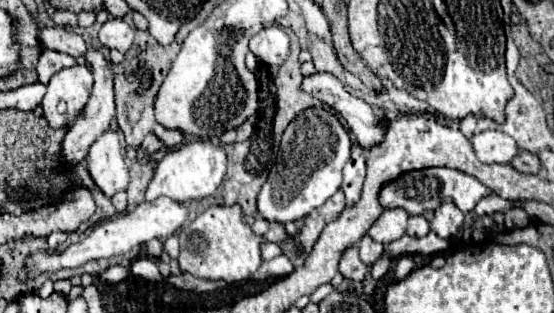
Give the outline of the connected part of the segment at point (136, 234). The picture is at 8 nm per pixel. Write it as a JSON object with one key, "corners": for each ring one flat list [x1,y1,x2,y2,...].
{"corners":[[160,197,160,199,154,199,154,201,144,201,132,213,124,213,124,215,118,215,114,219,100,221,80,243,70,245,60,255,50,253,50,251,32,253,26,267,20,271,20,279,26,281,28,277,36,277,38,273,46,273,46,271,52,273,52,271,58,271,58,269,64,269,64,267,80,267,90,259,122,255,122,253,130,251,134,245,148,243,154,237,156,239,166,239,166,237,174,235,188,221,188,215,190,215,190,201,188,203,176,203,174,199,168,199,168,197]]}

